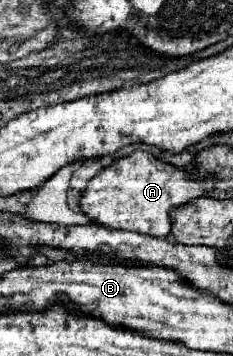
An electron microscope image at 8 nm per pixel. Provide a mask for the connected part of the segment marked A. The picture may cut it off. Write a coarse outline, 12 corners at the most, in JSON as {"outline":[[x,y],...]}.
{"outline":[[134,151],[92,177],[82,213],[108,229],[166,237],[168,209],[216,179]]}

